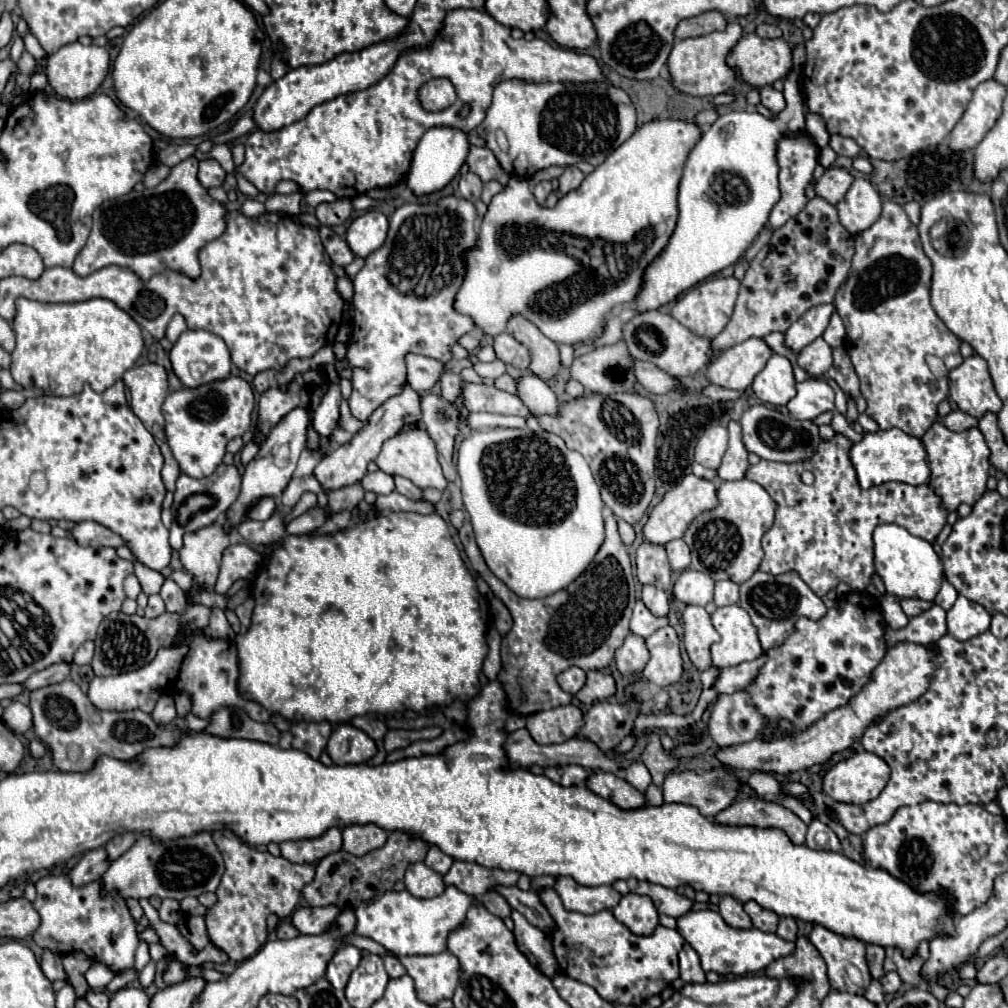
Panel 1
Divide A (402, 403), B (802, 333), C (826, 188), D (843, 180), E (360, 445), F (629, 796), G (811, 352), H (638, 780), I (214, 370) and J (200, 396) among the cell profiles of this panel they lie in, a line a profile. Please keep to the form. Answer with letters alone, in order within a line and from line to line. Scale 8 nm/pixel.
A E
B
C D
F
G
H
I
J

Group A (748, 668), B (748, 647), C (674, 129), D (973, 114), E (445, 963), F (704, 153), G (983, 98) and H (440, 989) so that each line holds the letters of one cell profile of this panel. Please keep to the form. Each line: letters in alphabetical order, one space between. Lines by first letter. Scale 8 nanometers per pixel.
A
B
C
D G
E H
F

